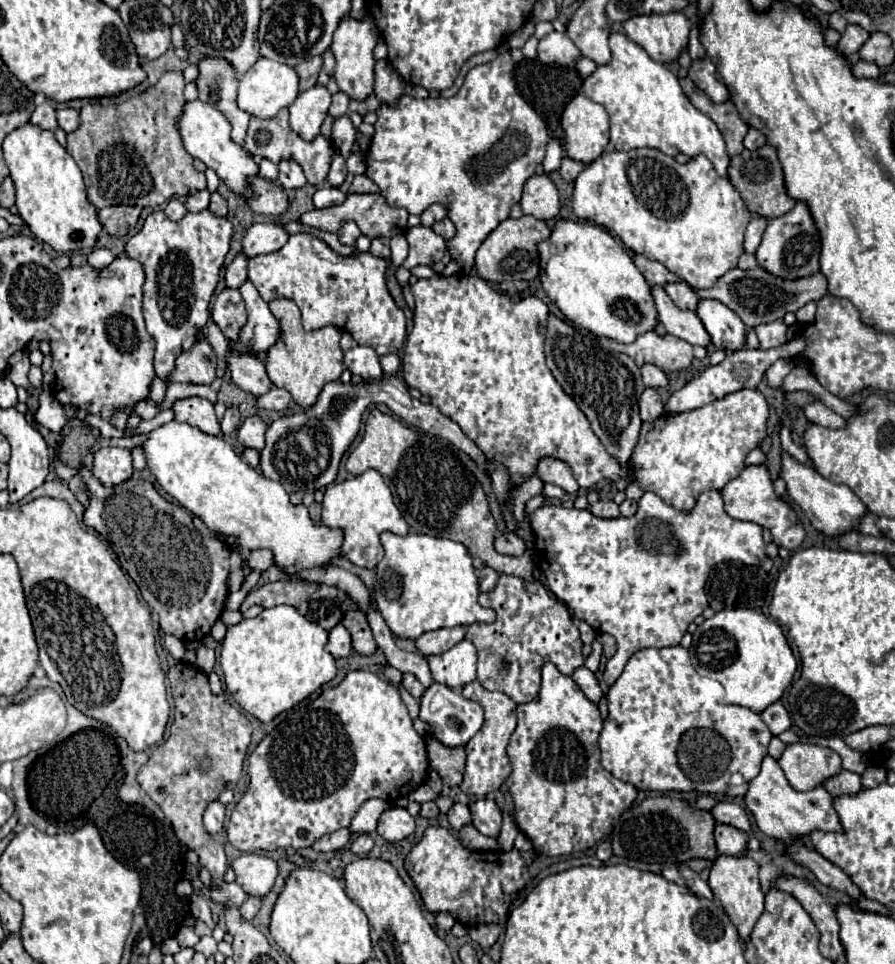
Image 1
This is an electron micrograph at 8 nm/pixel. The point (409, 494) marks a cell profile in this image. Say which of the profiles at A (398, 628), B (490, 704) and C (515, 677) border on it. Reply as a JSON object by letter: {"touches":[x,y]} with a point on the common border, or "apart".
{"A":{"touches":[453,541]},"B":"apart","C":{"touches":[517,577]}}

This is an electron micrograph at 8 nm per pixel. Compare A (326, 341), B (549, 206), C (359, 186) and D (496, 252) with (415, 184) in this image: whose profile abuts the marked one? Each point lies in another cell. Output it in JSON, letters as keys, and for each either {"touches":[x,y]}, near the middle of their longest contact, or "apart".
{"A":"apart","B":{"touches":[523,186]},"C":{"touches":[373,181]},"D":{"touches":[485,238]}}

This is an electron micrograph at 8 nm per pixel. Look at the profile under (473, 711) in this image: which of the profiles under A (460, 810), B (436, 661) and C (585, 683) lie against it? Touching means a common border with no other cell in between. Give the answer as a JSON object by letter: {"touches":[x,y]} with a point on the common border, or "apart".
{"A":"apart","B":{"touches":[447,685]},"C":"apart"}

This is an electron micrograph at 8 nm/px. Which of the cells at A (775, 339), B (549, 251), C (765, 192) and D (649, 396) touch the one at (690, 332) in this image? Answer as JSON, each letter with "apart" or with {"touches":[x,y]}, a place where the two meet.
{"A":"apart","B":{"touches":[653,304]},"C":"apart","D":"apart"}

